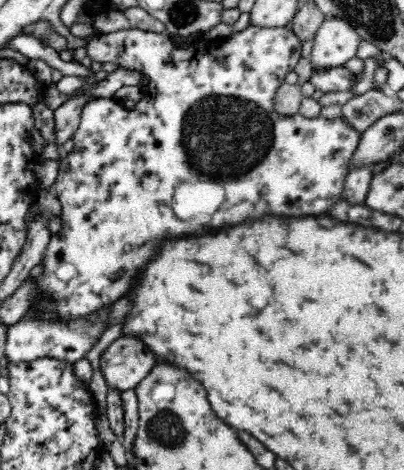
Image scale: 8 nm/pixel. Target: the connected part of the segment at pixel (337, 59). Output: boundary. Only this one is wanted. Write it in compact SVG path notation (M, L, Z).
M326 18L314 38L311 63L314 70L339 68L356 56L362 39L341 18Z

